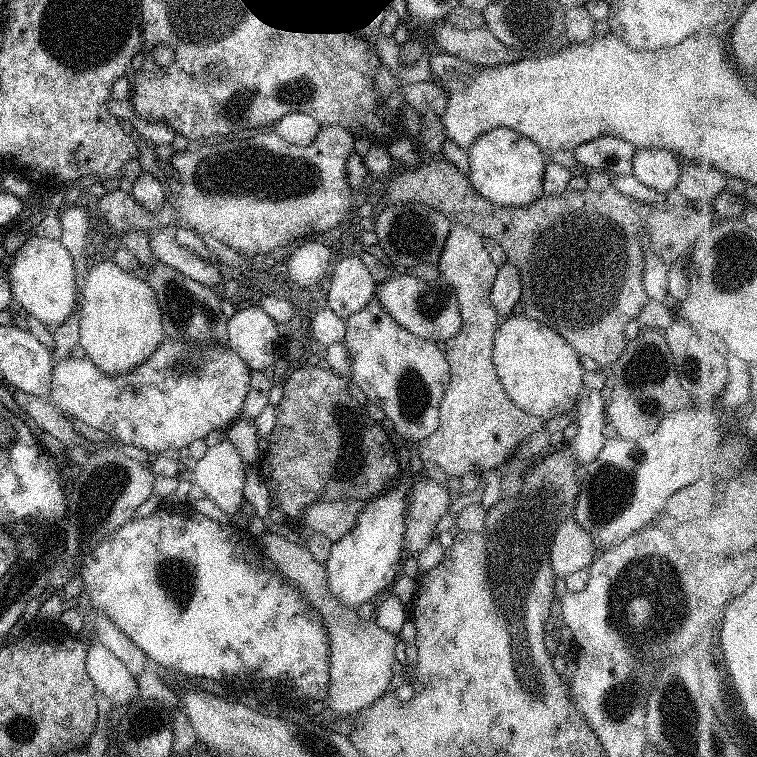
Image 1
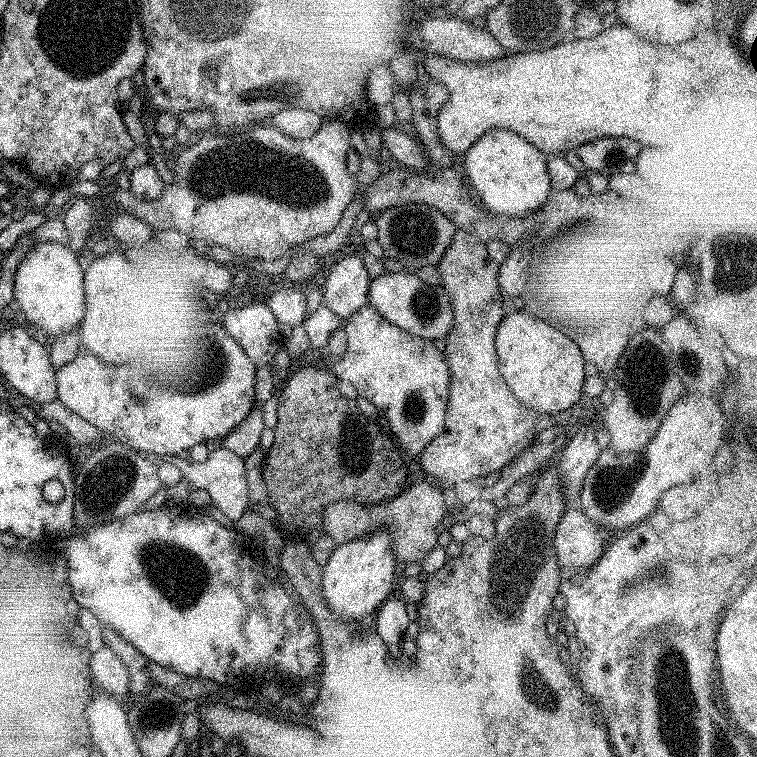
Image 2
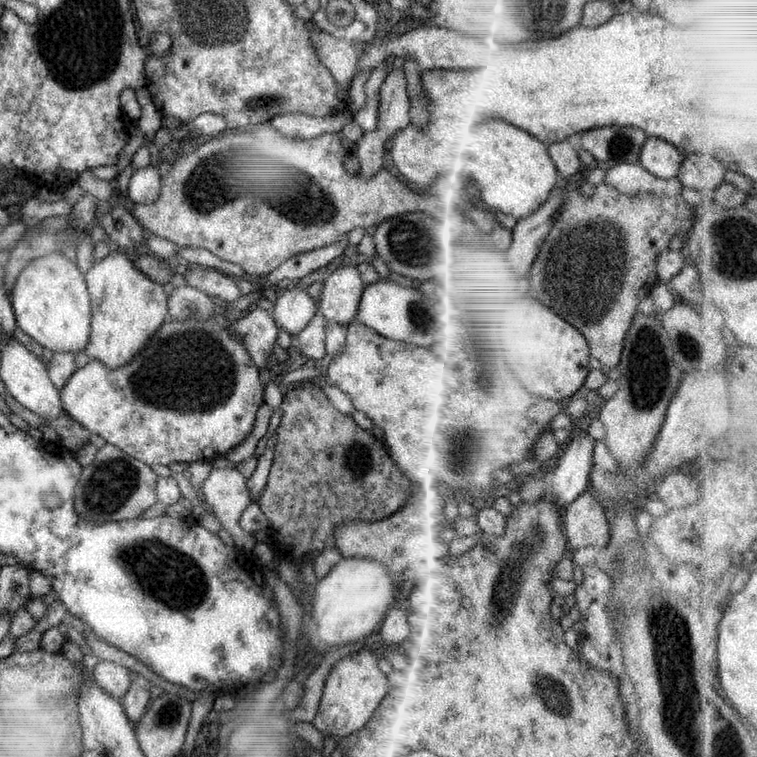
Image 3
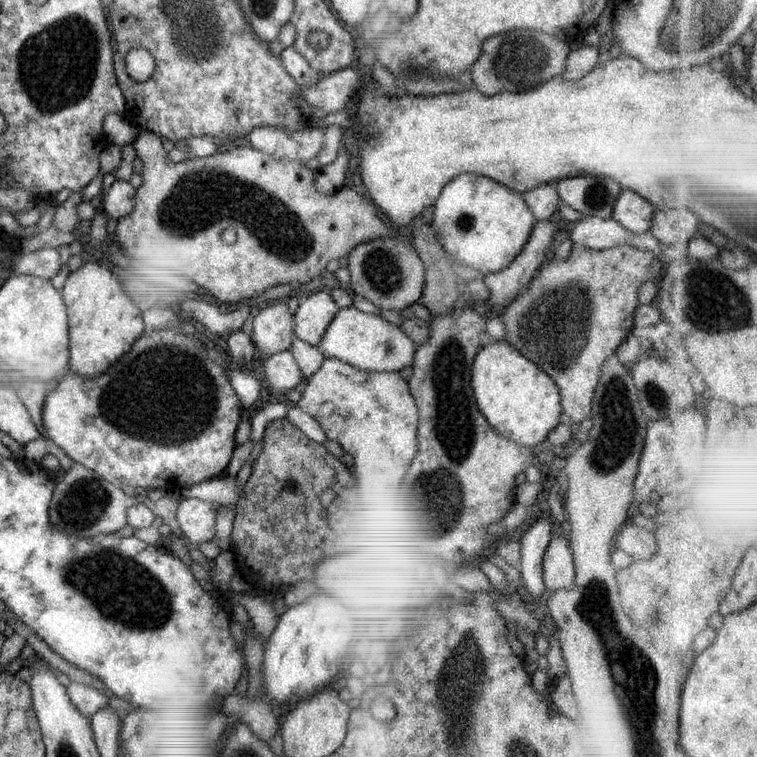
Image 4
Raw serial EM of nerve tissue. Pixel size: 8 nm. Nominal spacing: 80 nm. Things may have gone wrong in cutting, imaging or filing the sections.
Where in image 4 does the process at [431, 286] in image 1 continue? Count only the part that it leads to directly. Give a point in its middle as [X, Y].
[367, 342]

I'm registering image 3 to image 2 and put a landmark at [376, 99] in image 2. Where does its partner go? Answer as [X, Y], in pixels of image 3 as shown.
[374, 109]

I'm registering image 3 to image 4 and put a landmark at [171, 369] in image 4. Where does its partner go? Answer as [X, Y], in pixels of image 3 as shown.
[197, 346]

